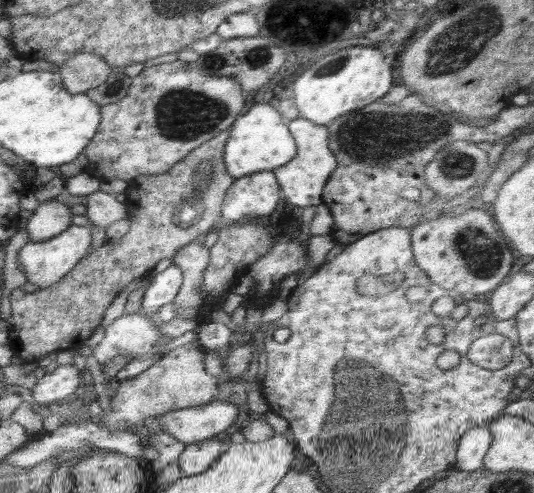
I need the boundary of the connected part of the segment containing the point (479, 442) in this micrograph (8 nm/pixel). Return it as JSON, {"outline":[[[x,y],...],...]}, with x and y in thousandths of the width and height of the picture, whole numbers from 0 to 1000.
{"outline":[[[897,862],[876,872],[860,895],[850,947],[861,955],[891,955],[904,945],[904,931],[921,899],[914,862]]]}

